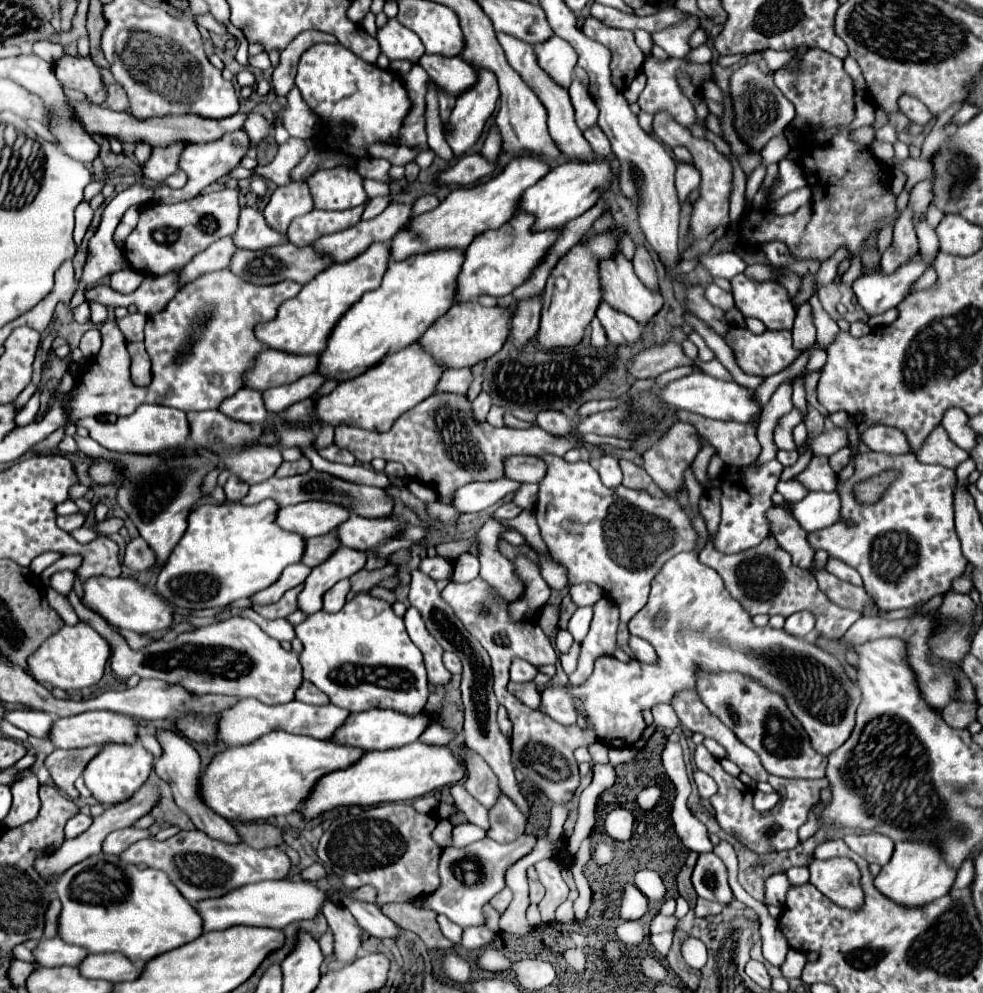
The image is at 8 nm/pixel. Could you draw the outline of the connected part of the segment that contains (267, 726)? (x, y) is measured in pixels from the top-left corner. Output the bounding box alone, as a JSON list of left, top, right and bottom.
[217,699,349,747]

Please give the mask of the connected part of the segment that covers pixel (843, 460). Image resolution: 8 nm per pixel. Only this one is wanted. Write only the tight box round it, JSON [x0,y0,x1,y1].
[829,447,851,473]

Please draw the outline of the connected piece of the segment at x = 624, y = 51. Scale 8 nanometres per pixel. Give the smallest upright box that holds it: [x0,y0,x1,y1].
[581,17,643,89]

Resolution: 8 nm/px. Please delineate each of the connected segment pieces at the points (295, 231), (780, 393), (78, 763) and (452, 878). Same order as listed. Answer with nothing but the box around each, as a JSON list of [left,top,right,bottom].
[[289,205,363,245],[755,381,793,465],[45,746,99,799],[421,835,535,927]]

